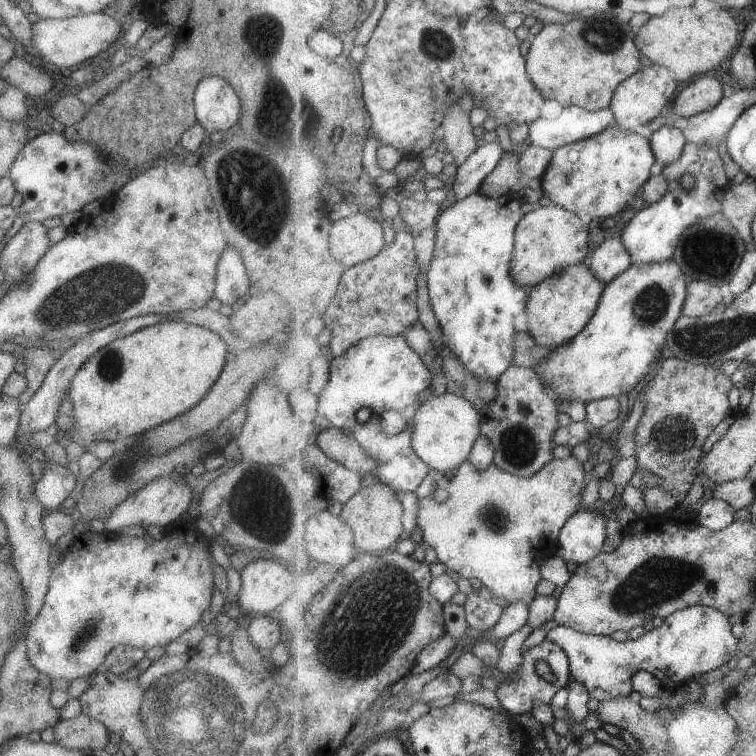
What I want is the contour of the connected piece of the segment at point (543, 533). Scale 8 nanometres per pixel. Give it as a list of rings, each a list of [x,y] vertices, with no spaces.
[[[572,455],[567,459],[554,459],[549,462],[540,472],[537,472],[531,477],[519,477],[511,472],[505,471],[494,463],[488,470],[482,471],[475,467],[475,464],[468,459],[457,471],[440,472],[439,470],[431,469],[431,473],[426,477],[424,483],[418,487],[414,493],[419,497],[419,515],[418,526],[423,531],[423,543],[430,545],[438,554],[438,560],[444,561],[449,570],[454,570],[460,576],[470,578],[479,578],[483,584],[487,586],[495,594],[497,599],[501,599],[506,603],[525,602],[531,605],[540,595],[538,587],[543,581],[542,578],[542,562],[549,556],[554,556],[557,550],[561,547],[562,531],[568,524],[569,520],[583,508],[583,496],[585,488],[589,482],[590,475],[586,473],[584,464]]]

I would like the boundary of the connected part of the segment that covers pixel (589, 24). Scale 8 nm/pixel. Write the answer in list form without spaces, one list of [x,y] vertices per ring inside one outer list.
[[[602,11],[586,12],[565,25],[545,25],[528,53],[530,76],[546,99],[557,100],[564,107],[580,105],[591,111],[611,107],[621,84],[644,68],[637,35],[630,22]]]

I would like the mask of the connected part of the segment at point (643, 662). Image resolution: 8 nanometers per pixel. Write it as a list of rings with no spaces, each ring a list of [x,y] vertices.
[[[694,605],[676,611],[661,627],[636,640],[629,638],[618,642],[610,635],[591,635],[560,624],[548,633],[548,638],[565,648],[571,660],[573,678],[583,682],[593,698],[601,702],[623,698],[634,691],[631,678],[640,671],[655,674],[668,688],[675,690],[684,684],[698,682],[704,674],[724,667],[732,658],[738,657],[740,640],[734,636],[732,628],[734,622],[729,613],[716,607]]]

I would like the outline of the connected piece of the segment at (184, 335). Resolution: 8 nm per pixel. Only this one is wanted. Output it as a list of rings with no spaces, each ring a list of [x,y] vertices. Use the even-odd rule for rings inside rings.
[[[174,319],[109,342],[86,360],[72,381],[69,397],[73,404],[75,429],[68,434],[74,442],[90,444],[94,440],[112,440],[120,444],[184,414],[214,386],[223,371],[225,354],[229,349],[218,333]]]

